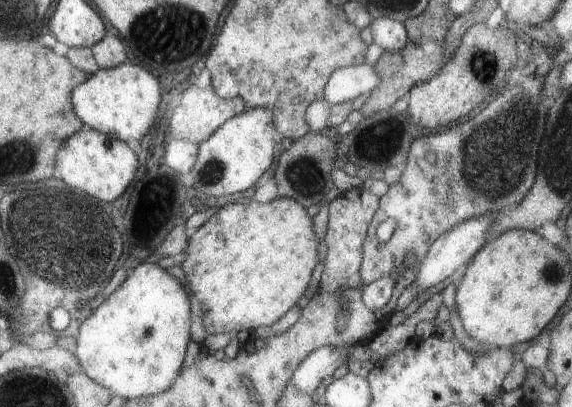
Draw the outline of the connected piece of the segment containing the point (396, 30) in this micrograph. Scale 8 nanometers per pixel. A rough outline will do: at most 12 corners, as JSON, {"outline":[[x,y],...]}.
{"outline":[[375,18],[369,28],[373,42],[384,51],[407,43],[403,22]]}

